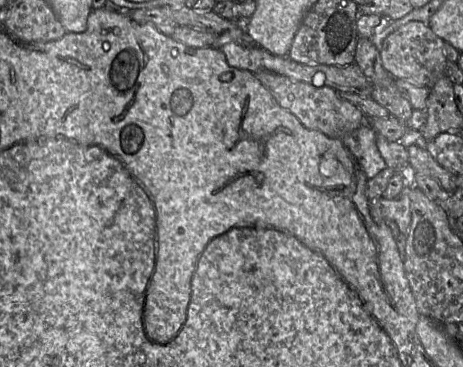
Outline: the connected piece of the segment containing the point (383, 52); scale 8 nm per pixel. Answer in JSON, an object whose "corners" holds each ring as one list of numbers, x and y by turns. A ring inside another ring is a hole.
{"corners":[[411,21,390,33,379,47,383,68,395,79,405,80,415,86,429,83,445,74,447,59,443,53,444,41,430,27,419,21]]}

